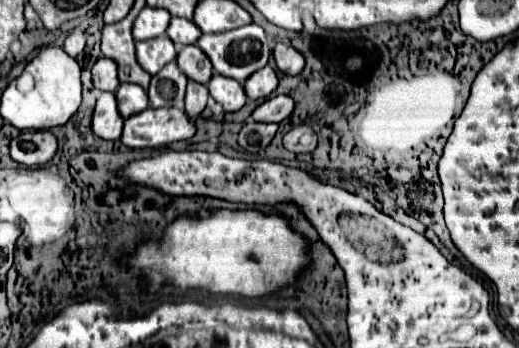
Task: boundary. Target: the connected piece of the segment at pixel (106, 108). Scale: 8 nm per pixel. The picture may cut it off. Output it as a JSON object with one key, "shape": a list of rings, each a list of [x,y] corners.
{"shape":[[[100,93],[94,117],[92,117],[92,131],[102,139],[118,139],[122,133],[124,119],[116,109],[114,93]]]}

